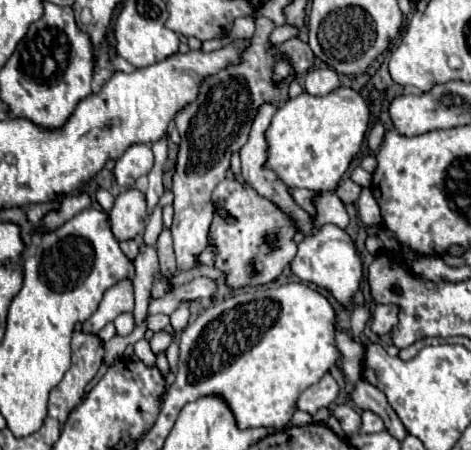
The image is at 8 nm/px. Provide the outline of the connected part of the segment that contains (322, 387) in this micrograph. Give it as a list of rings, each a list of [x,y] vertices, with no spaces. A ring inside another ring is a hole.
[[[326,373],[316,385],[308,387],[300,399],[298,399],[298,409],[302,411],[308,411],[310,415],[314,415],[320,407],[328,407],[330,403],[334,403],[334,399],[338,397],[340,393],[340,387],[336,383],[336,379]]]

